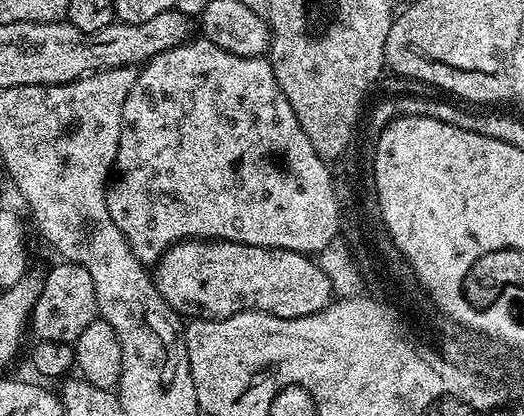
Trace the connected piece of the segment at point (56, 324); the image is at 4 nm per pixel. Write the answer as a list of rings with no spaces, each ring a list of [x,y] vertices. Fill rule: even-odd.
[[[71,261],[57,263],[45,270],[44,291],[40,291],[40,299],[36,299],[36,307],[32,314],[32,333],[40,341],[77,341],[78,336],[88,323],[98,317],[98,300],[96,287],[92,287],[92,275],[84,271],[84,267],[73,265]]]

